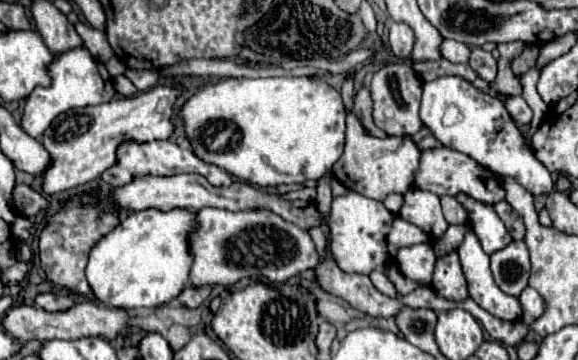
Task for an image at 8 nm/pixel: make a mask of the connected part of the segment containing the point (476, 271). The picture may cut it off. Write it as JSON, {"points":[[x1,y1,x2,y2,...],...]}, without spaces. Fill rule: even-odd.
{"points":[[473,229,467,231,465,241,457,249,463,275,467,279,467,291,469,297,487,313,503,319,503,321,519,321,523,311,519,299,505,295,493,281,491,267,489,267,489,255,483,251,477,235]]}

